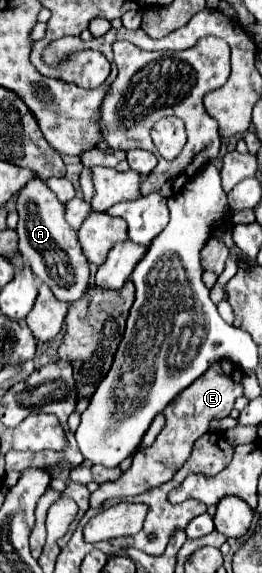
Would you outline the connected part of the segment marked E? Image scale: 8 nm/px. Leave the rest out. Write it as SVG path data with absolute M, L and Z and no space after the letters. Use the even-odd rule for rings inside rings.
M216 361L202 377L198 377L190 387L186 387L184 391L180 391L180 395L168 405L168 409L162 411L162 415L166 417L166 423L160 431L160 435L156 437L154 445L148 449L142 449L134 455L134 461L130 465L128 471L124 471L124 475L118 481L108 481L102 483L98 487L98 491L92 493L90 497L90 507L98 509L106 499L112 497L128 497L128 495L140 495L156 485L168 483L174 473L186 463L186 459L192 453L192 445L198 437L202 437L206 431L210 431L210 423L216 419L224 419L230 415L230 411L234 409L234 401L238 397L244 395L244 387L242 387L242 377L244 371L228 361ZM176 409L184 409L184 413L174 413Z

